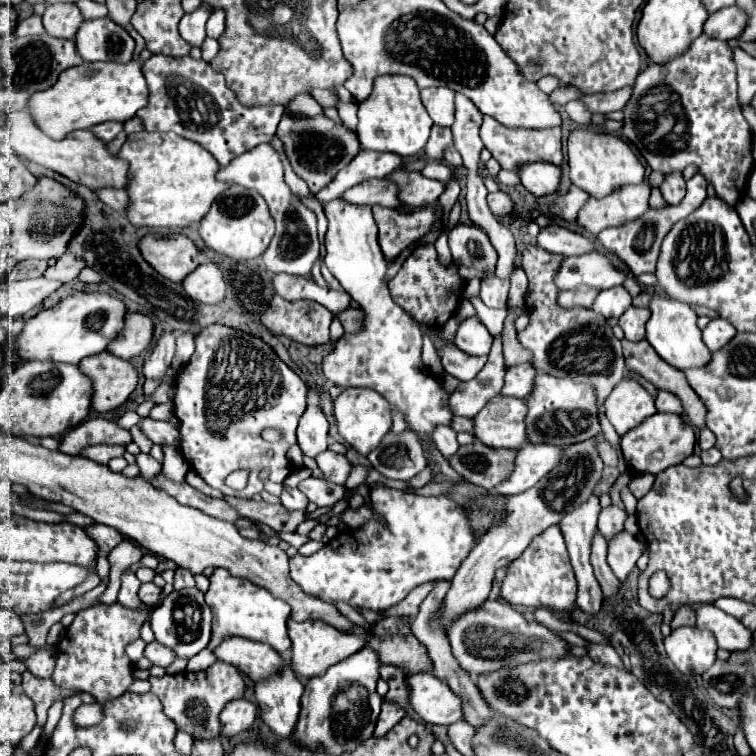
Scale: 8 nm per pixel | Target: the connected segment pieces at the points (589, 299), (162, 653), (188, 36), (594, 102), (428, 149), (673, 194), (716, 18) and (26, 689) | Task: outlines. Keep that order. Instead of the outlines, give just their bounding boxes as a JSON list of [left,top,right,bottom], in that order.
[[558,286,598,308],[144,642,176,668],[180,4,210,46],[580,86,632,112],[424,126,452,160],[660,172,686,204],[704,6,746,42],[22,670,60,720]]

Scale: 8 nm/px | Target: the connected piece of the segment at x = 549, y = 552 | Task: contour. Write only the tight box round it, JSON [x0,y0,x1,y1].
[502,526,576,612]

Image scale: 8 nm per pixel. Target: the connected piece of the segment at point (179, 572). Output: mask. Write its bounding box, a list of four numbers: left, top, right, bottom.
[174,568,194,590]

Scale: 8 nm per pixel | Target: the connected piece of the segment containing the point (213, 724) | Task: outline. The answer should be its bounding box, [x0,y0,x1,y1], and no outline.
[150,662,246,738]

